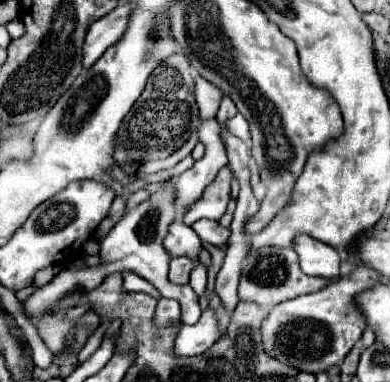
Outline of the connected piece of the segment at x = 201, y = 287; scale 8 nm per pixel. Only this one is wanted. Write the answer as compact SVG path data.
M201 265L195 266L195 270L191 272L189 284L198 296L203 295L207 286L207 270Z

